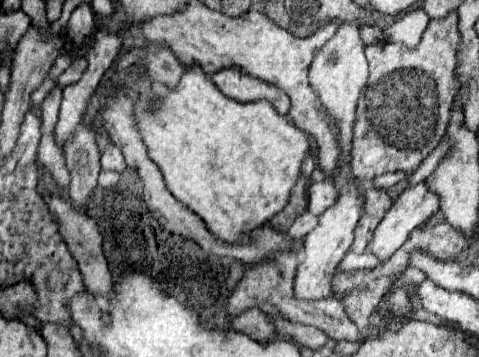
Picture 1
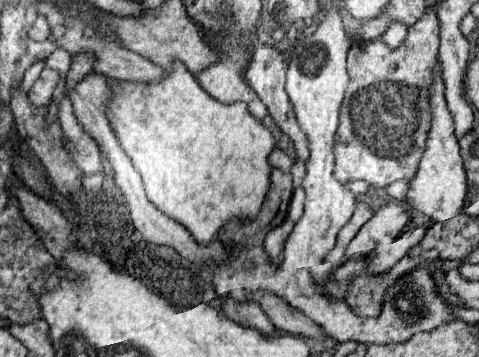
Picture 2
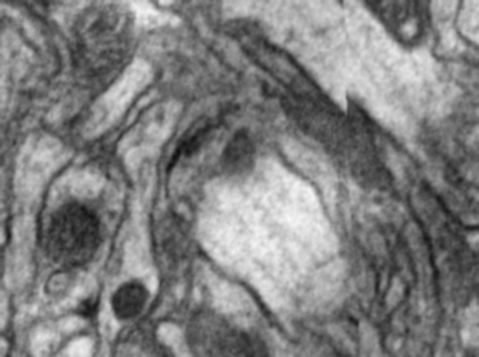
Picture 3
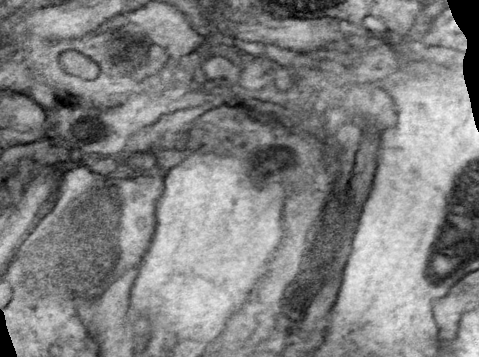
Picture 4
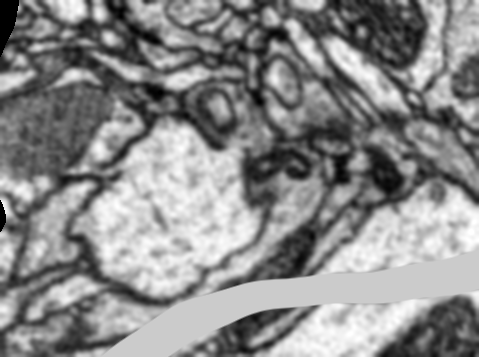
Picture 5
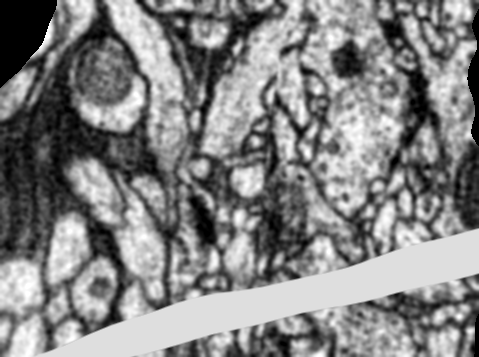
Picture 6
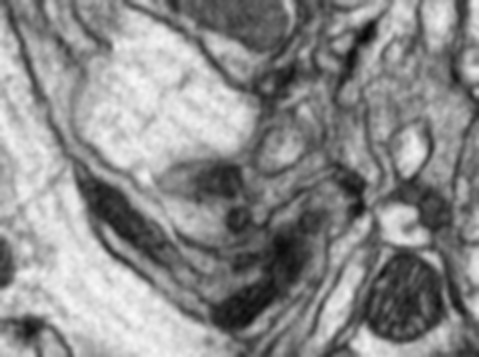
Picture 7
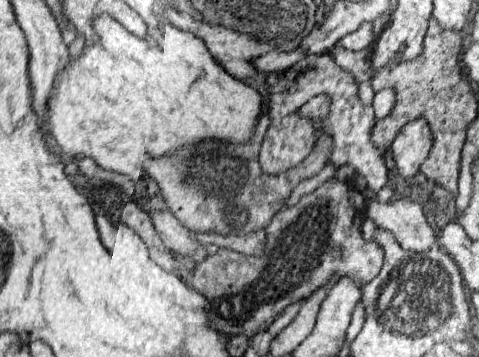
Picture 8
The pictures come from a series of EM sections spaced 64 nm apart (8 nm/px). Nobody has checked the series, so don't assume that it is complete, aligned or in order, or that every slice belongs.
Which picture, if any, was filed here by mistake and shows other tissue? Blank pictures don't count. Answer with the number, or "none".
6

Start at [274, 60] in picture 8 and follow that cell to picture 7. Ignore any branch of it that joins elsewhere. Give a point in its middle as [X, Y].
[284, 61]

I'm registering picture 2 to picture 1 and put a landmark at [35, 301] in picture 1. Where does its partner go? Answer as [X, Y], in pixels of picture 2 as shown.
[18, 304]

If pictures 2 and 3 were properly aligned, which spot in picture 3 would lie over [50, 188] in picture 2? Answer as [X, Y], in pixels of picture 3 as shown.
[413, 191]

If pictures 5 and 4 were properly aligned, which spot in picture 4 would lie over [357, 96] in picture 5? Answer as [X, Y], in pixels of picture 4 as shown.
[321, 53]

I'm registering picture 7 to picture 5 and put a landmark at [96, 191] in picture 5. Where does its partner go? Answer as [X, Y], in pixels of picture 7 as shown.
[172, 27]

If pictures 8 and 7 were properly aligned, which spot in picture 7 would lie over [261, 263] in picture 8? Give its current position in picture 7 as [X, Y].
[261, 262]

